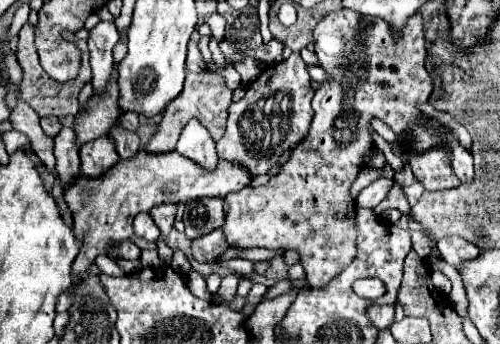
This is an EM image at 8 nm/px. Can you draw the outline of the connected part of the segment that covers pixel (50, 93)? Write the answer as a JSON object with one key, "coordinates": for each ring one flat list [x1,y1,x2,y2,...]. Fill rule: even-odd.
{"coordinates":[[25,24,19,32,19,46,17,46,17,62,19,66,23,68,23,80,21,80,21,86,19,86,19,96,39,114,39,116,69,116,69,114,77,114,79,112,79,102,77,102,77,96,81,92,81,88,91,80,91,68,89,68,89,50,87,50,87,42,85,40,75,40,73,42,79,50,81,50,81,68,79,68,79,74,73,82,55,82,51,78,47,78,47,74,43,72,41,64,39,64,39,56,37,56,37,50,35,50,35,44,33,44,33,26],[21,50,27,50,27,54,21,56]]}

